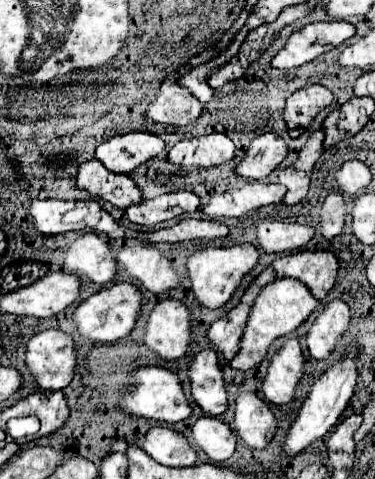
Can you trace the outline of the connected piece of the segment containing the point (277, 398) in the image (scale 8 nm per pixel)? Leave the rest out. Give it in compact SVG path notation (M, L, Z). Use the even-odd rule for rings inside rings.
M287 338L285 344L273 354L267 374L261 384L261 392L265 400L273 404L287 404L295 386L303 374L303 354L297 338Z

